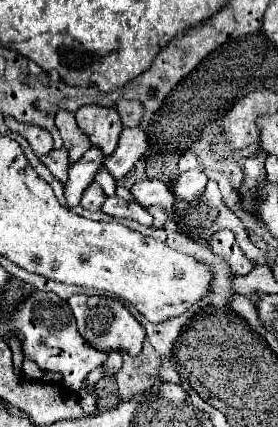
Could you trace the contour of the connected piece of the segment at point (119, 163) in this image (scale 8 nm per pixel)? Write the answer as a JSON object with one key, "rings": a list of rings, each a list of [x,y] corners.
{"rings":[[[123,129],[115,153],[105,159],[105,169],[113,175],[115,181],[123,179],[129,169],[141,159],[147,143],[147,133],[143,129]]]}

